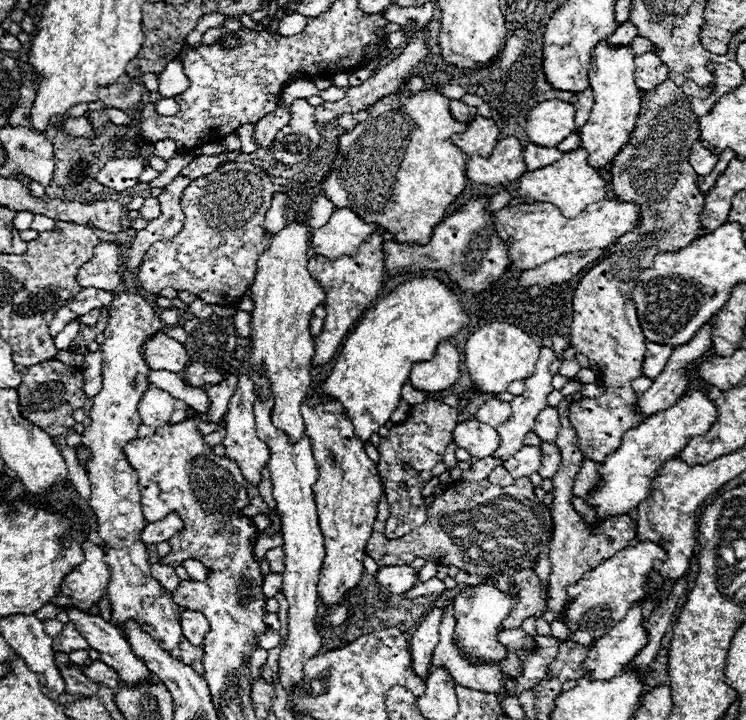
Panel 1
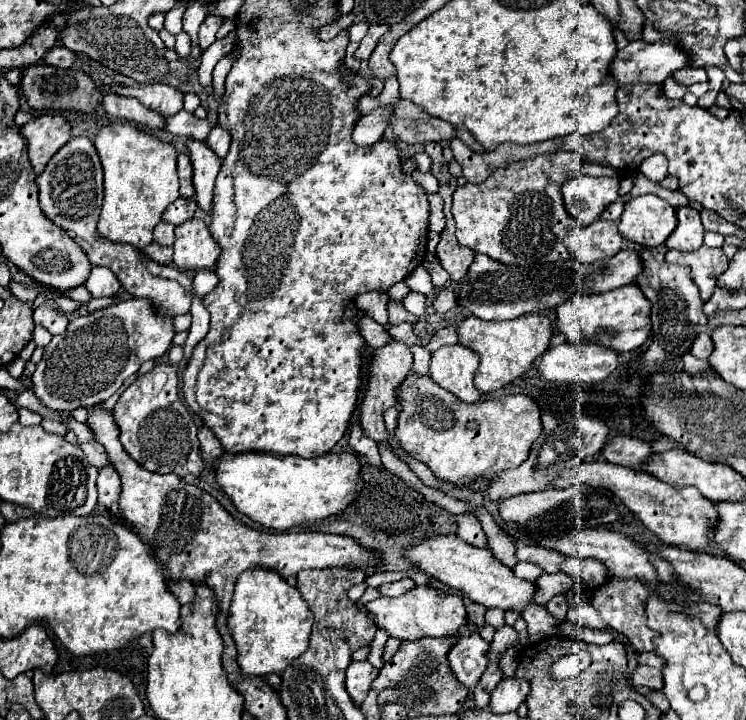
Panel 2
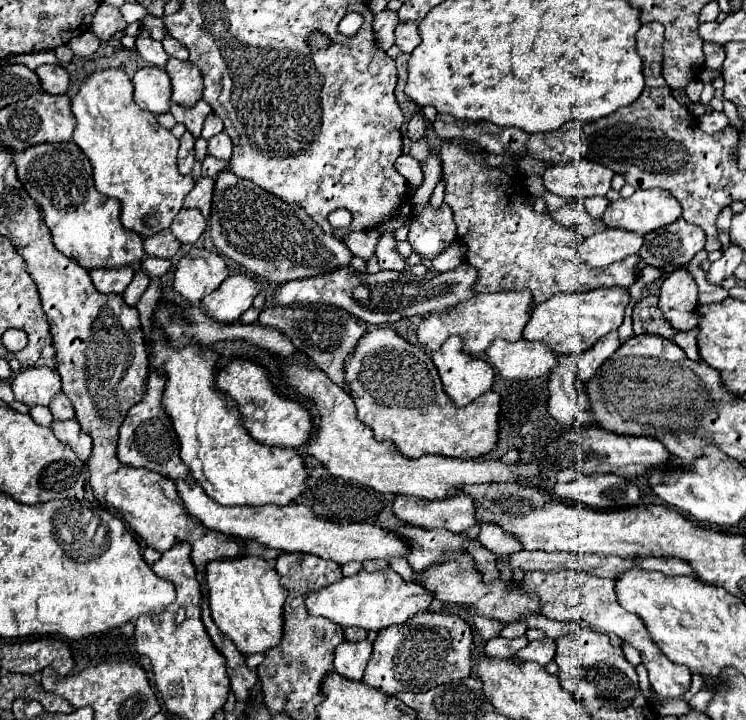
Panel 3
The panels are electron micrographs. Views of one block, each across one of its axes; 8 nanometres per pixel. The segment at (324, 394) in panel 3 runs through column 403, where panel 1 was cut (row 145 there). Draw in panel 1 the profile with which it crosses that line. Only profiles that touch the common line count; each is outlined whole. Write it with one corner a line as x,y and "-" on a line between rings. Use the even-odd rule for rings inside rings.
476,116
472,122
468,122
466,132
452,136
452,142
466,156
480,154
482,158
488,158
498,142
498,128
496,128
494,120
484,118
484,116

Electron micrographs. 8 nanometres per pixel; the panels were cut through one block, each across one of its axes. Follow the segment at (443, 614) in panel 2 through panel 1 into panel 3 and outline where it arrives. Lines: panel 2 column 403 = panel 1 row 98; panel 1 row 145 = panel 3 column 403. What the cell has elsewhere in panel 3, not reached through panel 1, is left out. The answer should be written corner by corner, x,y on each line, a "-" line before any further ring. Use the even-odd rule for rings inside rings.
362,570
356,576
342,578
336,584
330,584
322,588
316,594
310,594
306,598
306,608
312,616
324,616
342,628
346,626
358,626
364,630
376,630
406,624
410,618
414,618
420,612
426,612
430,608
430,602
434,600
434,594
422,588
420,584
408,584
404,582
396,572
366,572

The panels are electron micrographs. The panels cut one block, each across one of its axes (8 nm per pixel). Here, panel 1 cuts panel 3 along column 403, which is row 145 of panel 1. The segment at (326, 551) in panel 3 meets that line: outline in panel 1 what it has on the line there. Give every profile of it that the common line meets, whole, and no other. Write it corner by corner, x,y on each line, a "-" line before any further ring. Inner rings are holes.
546,100
538,104
530,110
526,120
530,142
544,148
556,148
574,130
574,106
562,100

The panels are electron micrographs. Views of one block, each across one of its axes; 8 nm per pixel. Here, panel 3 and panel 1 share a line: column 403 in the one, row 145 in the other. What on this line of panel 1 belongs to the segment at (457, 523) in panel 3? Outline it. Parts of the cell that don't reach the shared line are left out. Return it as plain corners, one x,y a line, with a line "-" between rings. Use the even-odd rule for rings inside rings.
514,136
500,140
492,152
492,156
470,156
466,162
466,176
474,184
486,186
506,186
512,180
518,180
526,172
526,164
522,160
522,146

